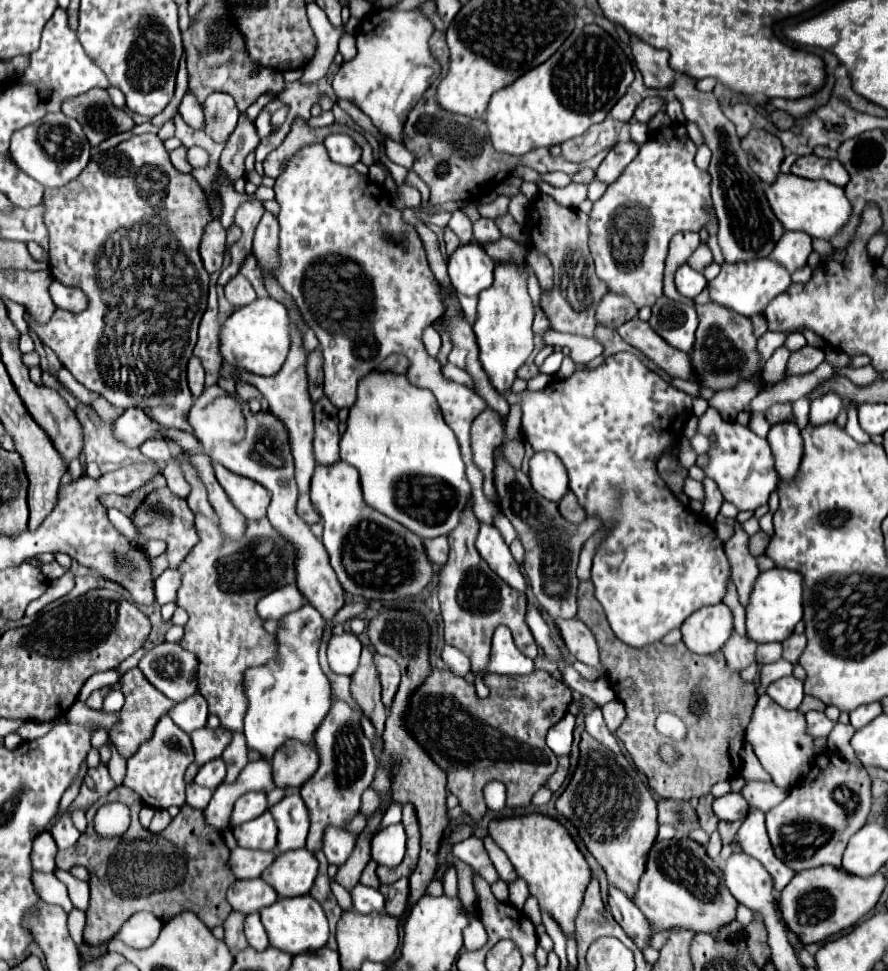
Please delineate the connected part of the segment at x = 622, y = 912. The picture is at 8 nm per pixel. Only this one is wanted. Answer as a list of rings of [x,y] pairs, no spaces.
[[[608,886],[608,904],[612,906],[612,916],[622,926],[622,930],[628,934],[628,938],[642,950],[648,946],[648,940],[652,936],[650,924],[644,918],[644,914],[636,908],[636,904],[616,886]]]

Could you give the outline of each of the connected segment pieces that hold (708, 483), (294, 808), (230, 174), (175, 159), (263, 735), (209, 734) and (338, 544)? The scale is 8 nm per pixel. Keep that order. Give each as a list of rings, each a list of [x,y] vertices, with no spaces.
[[[704,478],[702,486],[704,486],[704,494],[706,494],[702,516],[708,522],[714,522],[714,518],[716,518],[720,506],[722,506],[722,502],[724,502],[724,498],[722,498],[722,494],[720,494],[720,490],[718,490],[718,486],[716,486],[716,482],[712,478]]]
[[[288,792],[278,804],[270,808],[278,824],[278,846],[276,852],[288,852],[296,848],[304,848],[308,828],[310,828],[310,814],[304,806],[304,800],[298,792]]]
[[[240,114],[240,122],[238,122],[236,130],[232,132],[232,136],[228,138],[226,148],[224,148],[222,156],[220,156],[220,164],[218,164],[220,174],[230,184],[234,184],[238,178],[244,176],[244,158],[258,144],[260,144],[260,140],[256,136],[254,122],[250,122],[244,114]]]
[[[184,146],[172,150],[170,152],[170,160],[176,166],[176,170],[180,170],[180,172],[190,172],[192,170],[192,166],[186,162],[186,148]]]
[[[310,604],[278,620],[274,634],[276,656],[262,666],[244,672],[244,696],[248,708],[244,714],[244,736],[248,748],[258,750],[266,760],[272,758],[276,748],[286,738],[312,742],[312,736],[330,708],[330,682],[320,668],[318,650],[324,634],[324,620]]]
[[[200,728],[200,730],[194,730],[190,734],[190,738],[192,738],[192,746],[194,746],[194,762],[198,766],[204,766],[206,762],[222,756],[224,748],[232,740],[232,734],[228,734],[222,728],[216,728],[216,730]]]
[[[336,462],[332,466],[316,466],[316,472],[312,476],[312,490],[310,490],[312,504],[316,512],[320,514],[320,520],[324,524],[322,542],[330,554],[330,564],[342,584],[342,588],[350,594],[364,596],[366,600],[380,600],[380,602],[394,602],[394,600],[406,600],[416,598],[422,594],[422,590],[430,584],[432,576],[436,574],[434,564],[426,556],[424,542],[420,536],[412,534],[408,528],[404,528],[400,522],[386,518],[378,510],[370,508],[362,498],[360,478],[358,470],[346,462]]]

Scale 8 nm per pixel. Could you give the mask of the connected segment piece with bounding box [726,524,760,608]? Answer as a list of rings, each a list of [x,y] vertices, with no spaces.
[[[736,524],[736,534],[726,542],[726,556],[732,566],[732,580],[738,588],[740,602],[746,608],[750,594],[752,594],[752,586],[754,586],[760,570],[756,566],[756,558],[750,556],[750,552],[748,552],[748,536],[746,536],[746,532],[740,530],[738,524]]]

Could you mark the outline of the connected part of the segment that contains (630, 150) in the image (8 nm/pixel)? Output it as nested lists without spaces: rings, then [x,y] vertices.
[[[632,140],[628,142],[618,142],[602,160],[602,164],[596,170],[596,180],[604,182],[604,184],[612,184],[622,170],[636,158],[638,154],[638,144],[634,144]]]

